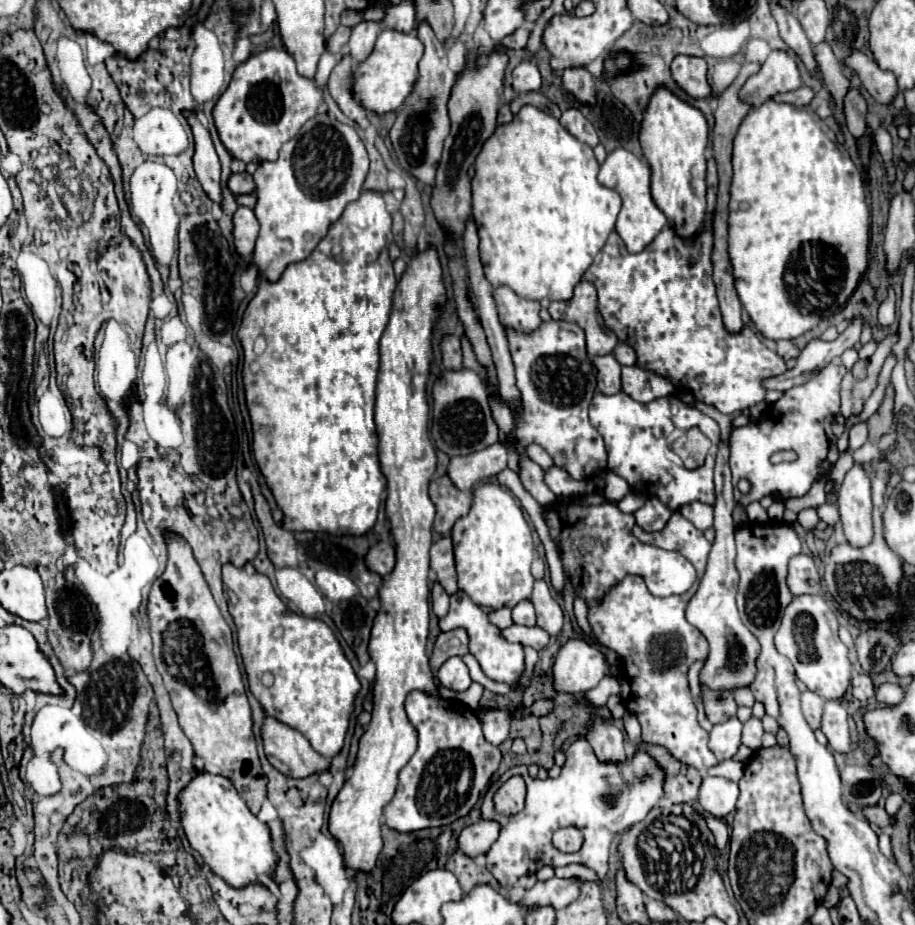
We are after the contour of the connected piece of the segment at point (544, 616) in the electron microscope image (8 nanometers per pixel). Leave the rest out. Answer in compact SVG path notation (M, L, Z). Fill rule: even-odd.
M536 581L534 591L532 591L532 603L536 607L538 615L538 627L542 627L548 635L556 637L562 629L562 609L550 595L550 587L546 581Z

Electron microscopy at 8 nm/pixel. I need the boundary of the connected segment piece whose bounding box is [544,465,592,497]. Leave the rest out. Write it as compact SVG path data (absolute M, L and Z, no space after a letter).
M556 465L546 469L544 483L552 489L552 493L556 497L568 497L572 493L578 493L578 495L592 493L592 483L590 481L574 481L564 469L560 469Z

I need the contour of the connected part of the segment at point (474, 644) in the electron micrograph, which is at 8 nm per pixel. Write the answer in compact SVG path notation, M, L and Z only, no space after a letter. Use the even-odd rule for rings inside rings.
M478 621L468 629L470 653L476 657L480 669L486 677L498 683L508 683L510 687L520 687L520 677L524 673L524 651L518 643L508 643L500 637L500 629Z

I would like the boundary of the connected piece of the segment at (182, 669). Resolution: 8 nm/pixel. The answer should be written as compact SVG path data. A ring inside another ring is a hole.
M166 533L166 547L168 547L168 563L166 571L152 583L148 595L148 627L154 643L154 663L158 673L162 675L164 687L170 693L172 707L178 715L178 723L194 749L194 766L197 771L208 771L214 775L222 775L236 785L238 793L244 797L248 809L256 815L266 799L266 775L262 773L256 741L252 733L252 719L250 719L250 705L246 699L242 673L236 661L232 631L208 589L208 583L200 571L198 561L192 555L192 547L184 541L184 537L176 533Z

